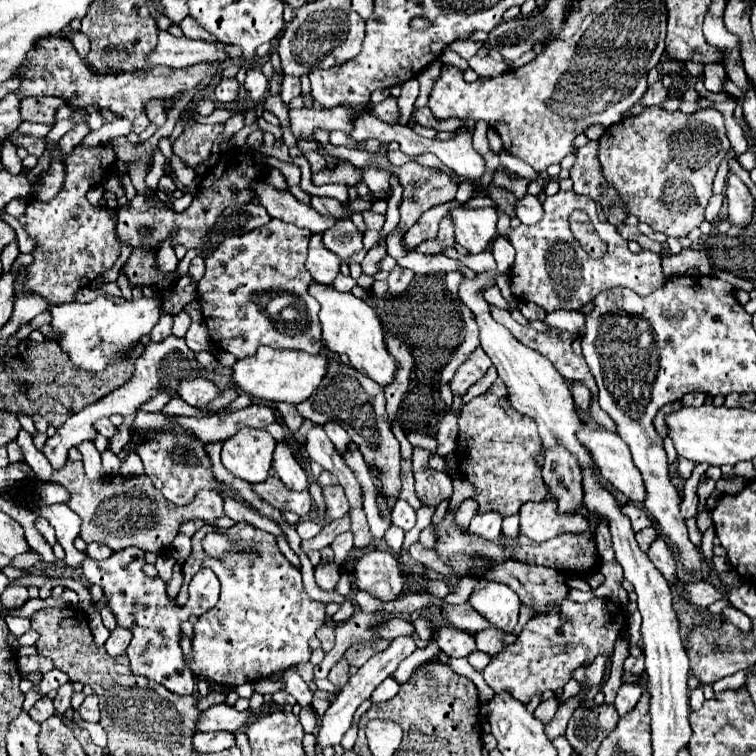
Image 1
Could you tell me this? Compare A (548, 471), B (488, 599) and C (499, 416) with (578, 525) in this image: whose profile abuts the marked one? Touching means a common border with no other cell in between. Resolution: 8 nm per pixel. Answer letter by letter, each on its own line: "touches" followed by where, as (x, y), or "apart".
A: touches (559, 512)
B: apart
C: touches (531, 501)

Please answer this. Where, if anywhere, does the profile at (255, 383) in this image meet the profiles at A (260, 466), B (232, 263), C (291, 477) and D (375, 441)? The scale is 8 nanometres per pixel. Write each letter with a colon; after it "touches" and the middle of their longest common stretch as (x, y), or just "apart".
A: apart
B: touches (281, 348)
C: apart
D: touches (318, 385)

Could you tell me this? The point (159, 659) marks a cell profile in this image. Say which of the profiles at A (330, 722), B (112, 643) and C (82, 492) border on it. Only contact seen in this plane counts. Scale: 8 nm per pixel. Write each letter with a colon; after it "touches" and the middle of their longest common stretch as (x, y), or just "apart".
A: apart
B: touches (129, 631)
C: touches (130, 546)

